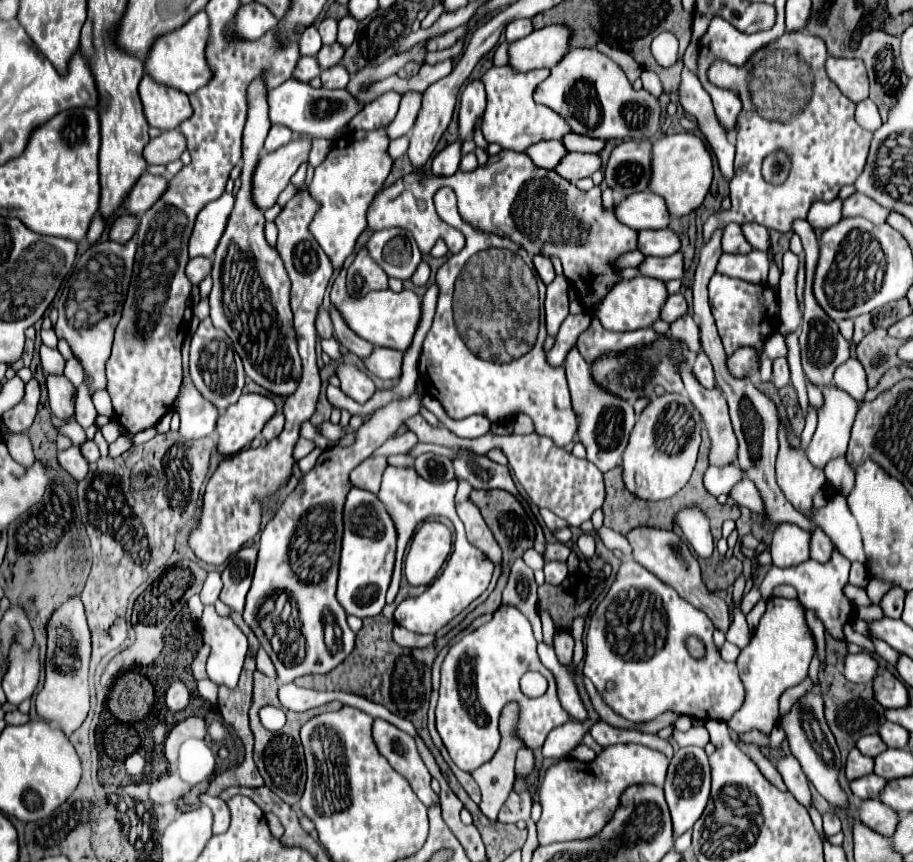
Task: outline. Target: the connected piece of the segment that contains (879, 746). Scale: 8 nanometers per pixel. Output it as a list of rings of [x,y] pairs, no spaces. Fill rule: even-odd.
[[[865,735],[865,737],[861,737],[861,739],[857,741],[855,747],[857,747],[863,755],[869,755],[869,757],[877,757],[879,751],[887,749],[887,747],[883,747],[883,741],[881,741],[879,735]]]

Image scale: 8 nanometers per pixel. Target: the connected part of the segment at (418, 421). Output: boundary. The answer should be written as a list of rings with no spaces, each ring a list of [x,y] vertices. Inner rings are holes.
[[[415,415],[415,417],[407,419],[405,423],[423,443],[437,443],[437,445],[445,445],[451,449],[469,449],[475,455],[485,455],[487,451],[491,451],[495,447],[501,449],[507,455],[509,467],[515,471],[515,477],[521,483],[521,487],[527,491],[530,501],[533,501],[537,507],[551,509],[557,517],[567,521],[569,527],[579,527],[581,523],[589,521],[593,511],[603,505],[603,499],[605,499],[603,473],[591,461],[573,457],[569,451],[557,447],[547,437],[541,437],[537,433],[529,433],[529,435],[511,433],[505,437],[487,433],[477,439],[461,439],[443,425],[433,429],[421,415]]]

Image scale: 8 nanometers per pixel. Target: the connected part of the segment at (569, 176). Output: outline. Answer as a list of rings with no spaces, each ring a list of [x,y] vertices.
[[[567,153],[567,157],[563,157],[563,161],[559,161],[559,165],[555,165],[555,173],[559,173],[563,179],[567,181],[579,181],[583,177],[589,177],[591,173],[601,169],[601,159],[599,155],[591,155],[591,153]]]

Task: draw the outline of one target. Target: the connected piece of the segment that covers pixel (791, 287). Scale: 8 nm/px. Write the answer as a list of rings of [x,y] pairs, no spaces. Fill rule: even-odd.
[[[787,251],[783,257],[783,273],[779,283],[779,325],[777,331],[781,335],[791,335],[797,331],[803,311],[795,295],[795,275],[797,275],[799,259],[795,253]]]

